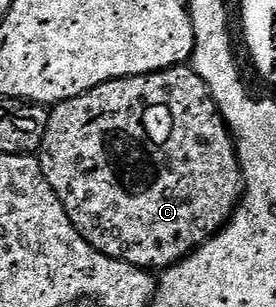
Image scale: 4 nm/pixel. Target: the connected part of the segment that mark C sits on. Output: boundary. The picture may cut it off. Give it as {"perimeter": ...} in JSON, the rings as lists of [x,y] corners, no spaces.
{"perimeter":[[[186,65],[169,67],[166,71],[153,71],[151,75],[130,75],[126,79],[110,79],[83,95],[78,95],[74,99],[65,99],[63,103],[57,104],[50,111],[48,129],[44,133],[44,141],[40,148],[40,158],[46,180],[50,182],[52,189],[66,206],[66,211],[78,230],[99,244],[115,239],[120,246],[130,247],[130,252],[125,252],[124,258],[134,267],[165,269],[174,263],[179,263],[197,247],[205,245],[213,235],[218,234],[230,222],[231,215],[238,209],[244,190],[236,140],[230,128],[222,120],[222,115],[218,111],[218,102],[212,97],[209,85]]]}

